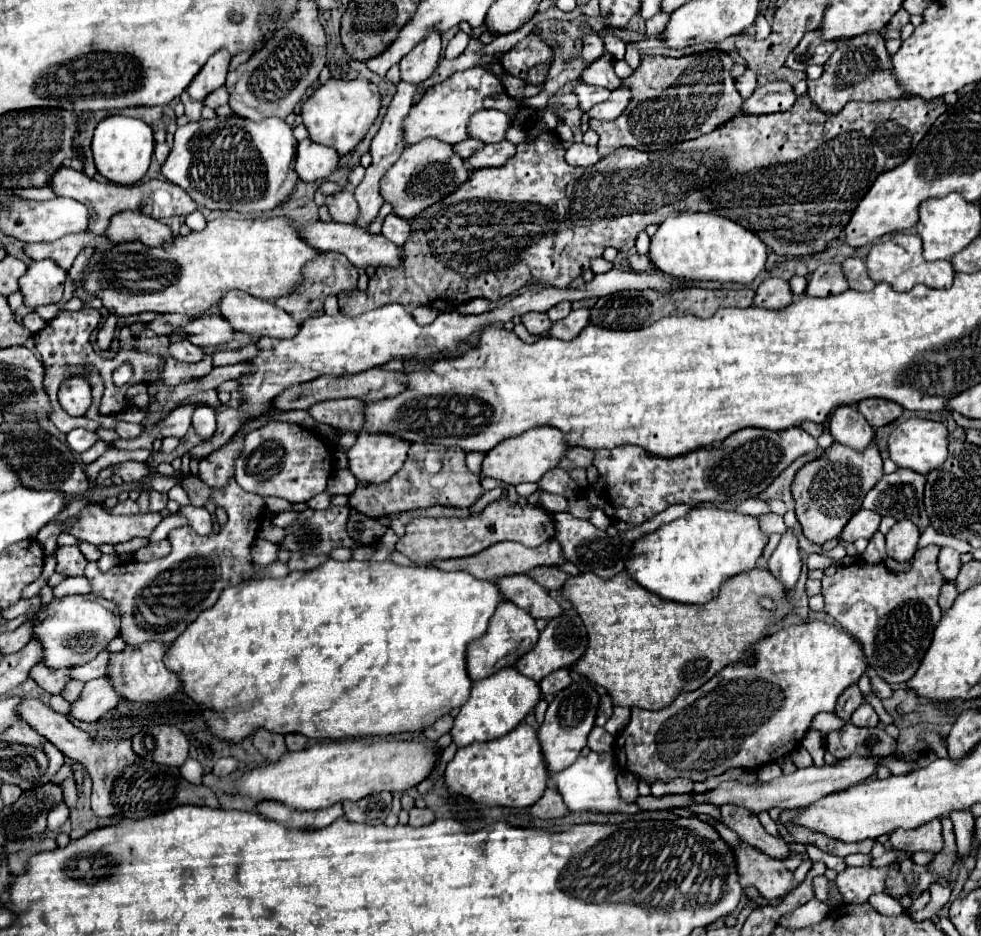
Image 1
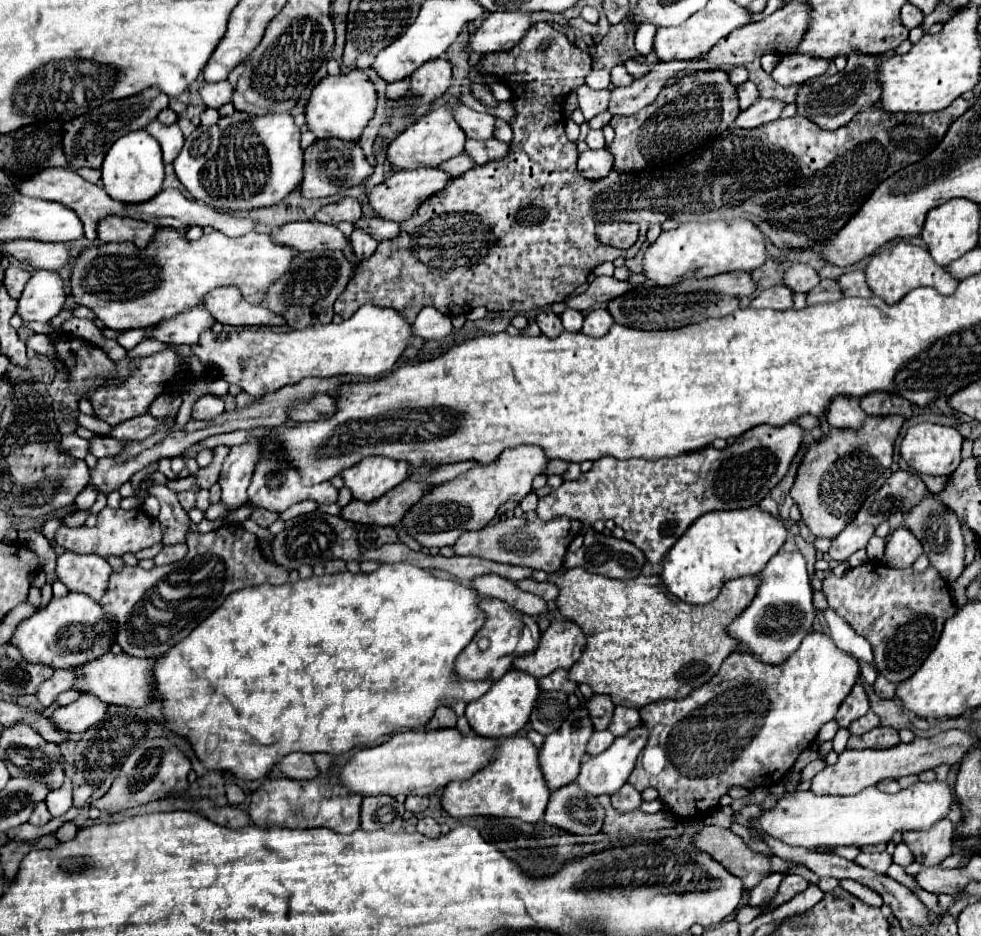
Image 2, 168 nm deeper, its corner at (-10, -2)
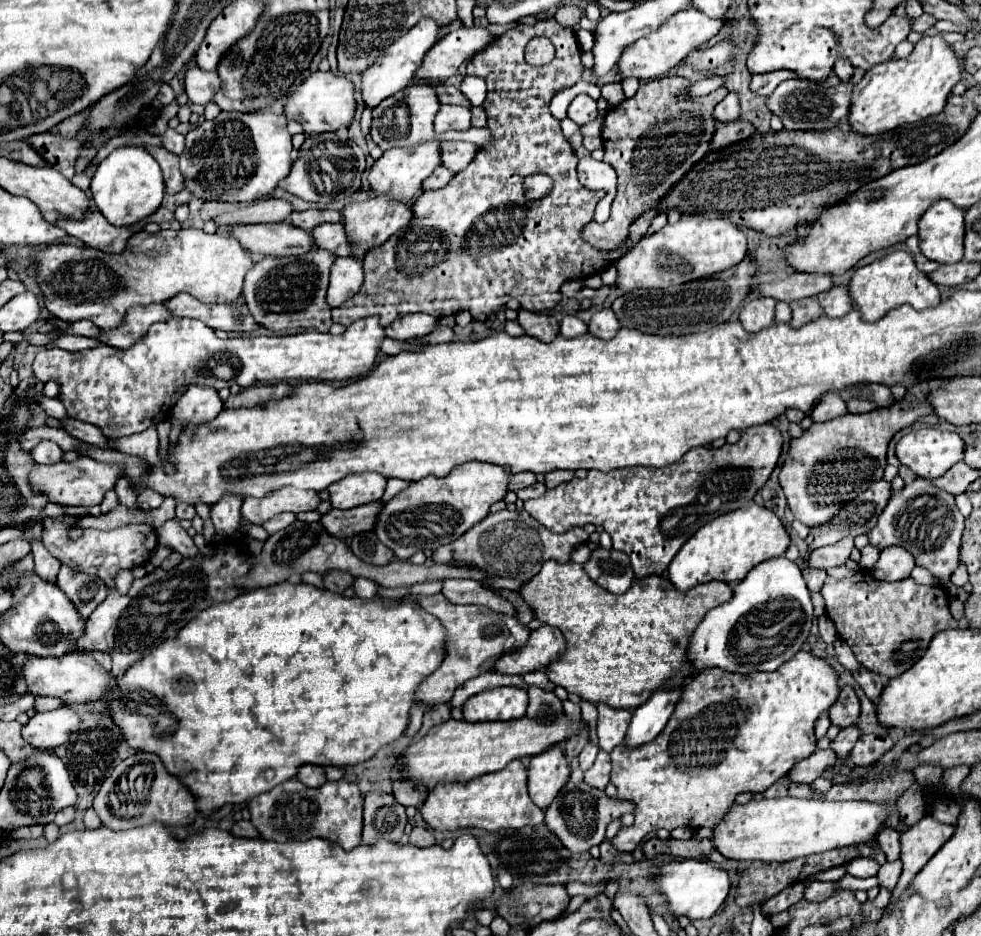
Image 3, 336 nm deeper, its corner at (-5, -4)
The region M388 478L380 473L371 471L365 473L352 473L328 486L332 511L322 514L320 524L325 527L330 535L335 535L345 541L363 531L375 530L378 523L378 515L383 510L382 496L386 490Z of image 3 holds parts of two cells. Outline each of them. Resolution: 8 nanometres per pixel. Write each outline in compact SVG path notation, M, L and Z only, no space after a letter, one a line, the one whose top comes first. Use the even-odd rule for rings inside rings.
M371 471L352 473L328 486L330 503L335 509L351 509L382 500L388 478Z
M378 500L351 509L333 508L329 513L322 514L319 522L330 535L348 541L358 533L375 530L383 506L384 502Z

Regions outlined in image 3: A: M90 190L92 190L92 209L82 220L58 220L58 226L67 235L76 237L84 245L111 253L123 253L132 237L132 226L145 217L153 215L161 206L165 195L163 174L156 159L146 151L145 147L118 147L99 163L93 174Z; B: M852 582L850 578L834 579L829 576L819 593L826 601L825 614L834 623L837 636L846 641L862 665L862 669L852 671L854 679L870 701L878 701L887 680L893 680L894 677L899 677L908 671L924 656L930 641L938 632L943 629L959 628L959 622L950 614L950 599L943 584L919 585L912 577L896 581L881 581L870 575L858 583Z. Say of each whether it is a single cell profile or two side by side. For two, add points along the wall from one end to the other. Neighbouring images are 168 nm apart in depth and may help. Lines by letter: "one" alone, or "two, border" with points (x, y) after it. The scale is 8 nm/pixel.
A: two, border (93, 207), (109, 222), (118, 226), (125, 224), (131, 226)
B: two, border (862, 668), (872, 670), (886, 680)

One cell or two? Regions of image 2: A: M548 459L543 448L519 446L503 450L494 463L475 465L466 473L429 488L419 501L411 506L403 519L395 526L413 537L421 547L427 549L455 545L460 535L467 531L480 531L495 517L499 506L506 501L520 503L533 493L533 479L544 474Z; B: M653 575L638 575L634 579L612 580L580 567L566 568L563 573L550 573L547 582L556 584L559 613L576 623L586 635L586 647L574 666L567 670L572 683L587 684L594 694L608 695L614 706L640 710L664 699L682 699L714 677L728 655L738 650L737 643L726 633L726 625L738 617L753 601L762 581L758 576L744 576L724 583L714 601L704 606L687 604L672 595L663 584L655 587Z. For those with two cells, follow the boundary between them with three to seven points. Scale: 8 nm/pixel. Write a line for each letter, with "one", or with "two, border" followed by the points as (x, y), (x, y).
A: one
B: one

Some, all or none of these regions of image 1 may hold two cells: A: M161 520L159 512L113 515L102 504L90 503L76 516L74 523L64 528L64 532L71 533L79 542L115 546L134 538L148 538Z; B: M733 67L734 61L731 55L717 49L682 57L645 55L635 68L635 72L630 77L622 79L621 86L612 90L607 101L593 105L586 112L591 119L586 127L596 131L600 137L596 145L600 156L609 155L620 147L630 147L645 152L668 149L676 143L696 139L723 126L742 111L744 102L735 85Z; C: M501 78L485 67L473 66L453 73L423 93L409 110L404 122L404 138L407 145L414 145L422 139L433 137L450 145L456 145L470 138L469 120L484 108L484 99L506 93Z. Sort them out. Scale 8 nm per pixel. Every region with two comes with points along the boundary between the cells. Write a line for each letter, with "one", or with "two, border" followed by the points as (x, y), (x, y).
A: one
B: two, border (621, 86), (625, 85), (631, 94), (631, 98), (623, 111), (612, 120), (591, 119)
C: one

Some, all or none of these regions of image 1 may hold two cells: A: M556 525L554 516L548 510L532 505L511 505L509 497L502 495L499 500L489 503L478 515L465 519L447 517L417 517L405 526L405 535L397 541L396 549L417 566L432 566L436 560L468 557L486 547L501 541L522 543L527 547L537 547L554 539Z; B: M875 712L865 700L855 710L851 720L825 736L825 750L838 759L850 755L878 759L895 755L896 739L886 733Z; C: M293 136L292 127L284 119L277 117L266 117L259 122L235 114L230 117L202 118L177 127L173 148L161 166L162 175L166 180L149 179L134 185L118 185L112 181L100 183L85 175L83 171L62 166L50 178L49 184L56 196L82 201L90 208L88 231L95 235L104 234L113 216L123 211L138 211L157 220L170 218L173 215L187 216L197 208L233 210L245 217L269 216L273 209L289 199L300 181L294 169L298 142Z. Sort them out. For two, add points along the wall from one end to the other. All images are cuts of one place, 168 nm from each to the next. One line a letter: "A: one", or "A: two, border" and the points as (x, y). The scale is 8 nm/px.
A: one
B: two, border (849, 720), (859, 726), (871, 727), (880, 725)
C: two, border (166, 180), (178, 184), (198, 207)

